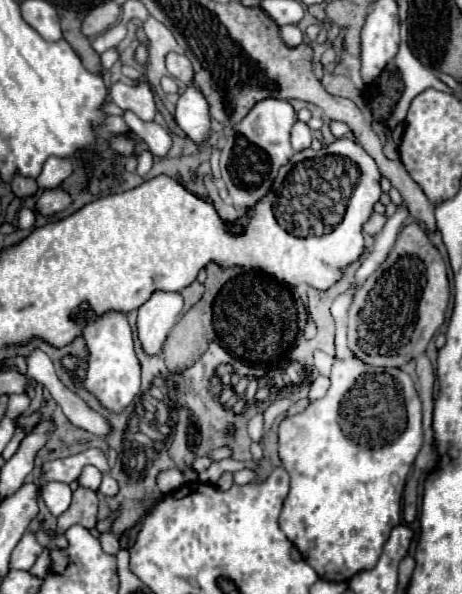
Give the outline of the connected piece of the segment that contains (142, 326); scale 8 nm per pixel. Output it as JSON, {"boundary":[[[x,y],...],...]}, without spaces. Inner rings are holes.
{"boundary":[[[154,292],[154,296],[138,308],[136,334],[144,354],[160,354],[168,332],[182,312],[182,306],[182,292]]]}

